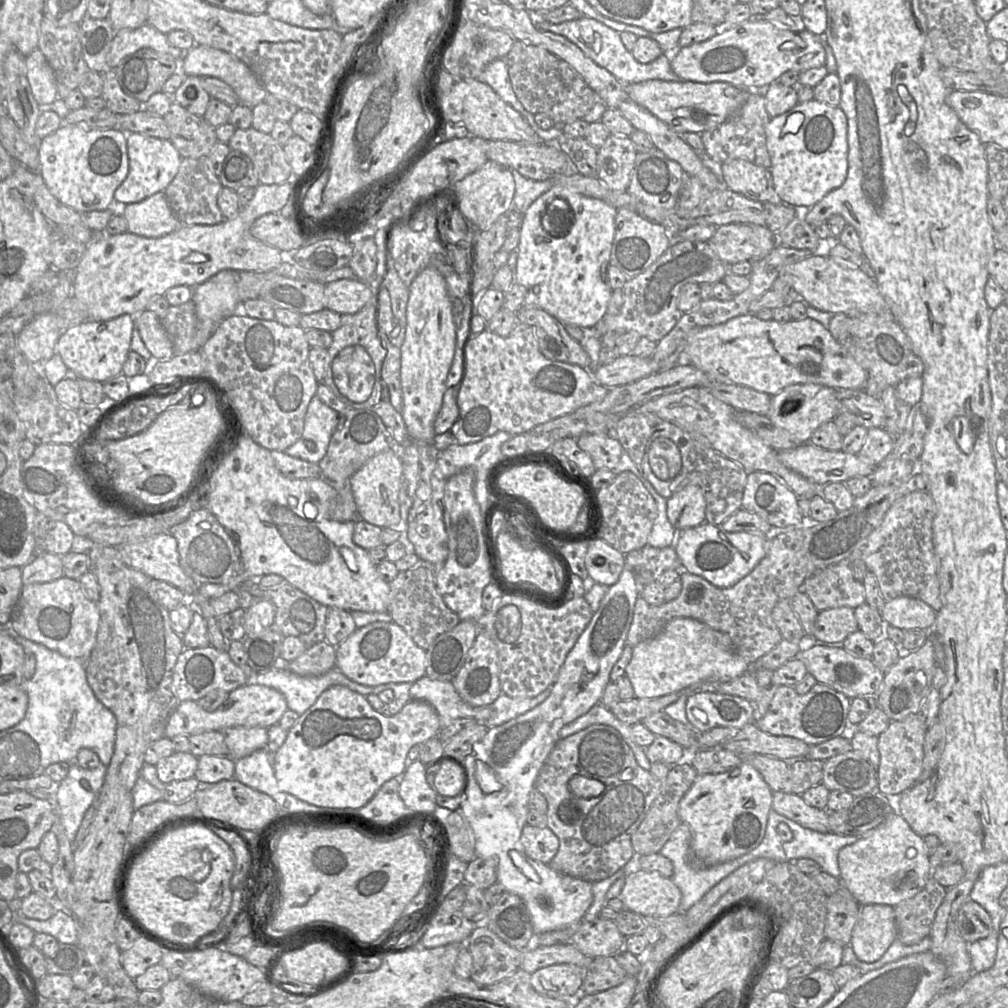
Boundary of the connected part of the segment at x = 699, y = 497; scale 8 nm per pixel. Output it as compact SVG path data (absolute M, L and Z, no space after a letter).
M687 485L667 499L667 516L677 530L685 530L705 523L705 511L704 495L696 485Z

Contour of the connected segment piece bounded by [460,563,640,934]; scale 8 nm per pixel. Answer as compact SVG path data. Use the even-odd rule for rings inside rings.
M625 563L618 581L608 588L591 621L567 654L550 695L530 711L502 725L489 728L484 738L473 745L472 751L464 759L468 783L464 786L460 812L473 830L476 857L496 861L497 882L505 887L505 891L518 895L525 902L535 934L578 925L592 904L593 882L563 874L527 856L521 843L521 833L527 824L529 794L535 787L536 779L548 755L560 740L561 728L599 703L605 687L610 682L611 670L626 645L634 606L639 596L640 587Z

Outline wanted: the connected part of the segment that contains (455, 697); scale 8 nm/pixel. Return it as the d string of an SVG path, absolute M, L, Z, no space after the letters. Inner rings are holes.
M424 675L411 684L409 693L411 700L425 701L433 706L439 716L441 728L459 718L486 722L492 714L492 705L473 707L464 702L452 681L432 680Z

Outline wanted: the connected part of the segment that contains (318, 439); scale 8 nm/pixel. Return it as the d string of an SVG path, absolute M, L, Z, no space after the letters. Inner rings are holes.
M315 394L306 411L301 438L284 452L294 458L318 464L327 452L337 424L338 413Z

